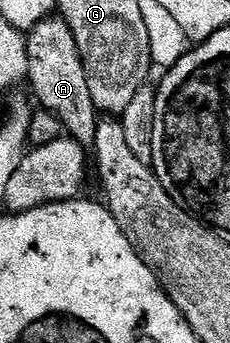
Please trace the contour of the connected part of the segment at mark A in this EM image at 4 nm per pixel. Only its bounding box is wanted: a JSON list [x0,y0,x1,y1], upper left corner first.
[25,16,100,148]

